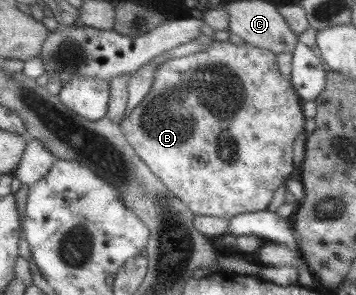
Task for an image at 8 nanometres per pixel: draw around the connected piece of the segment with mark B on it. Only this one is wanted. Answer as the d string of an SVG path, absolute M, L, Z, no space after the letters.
M212 41L205 50L193 52L179 58L163 61L155 70L149 90L141 98L131 112L118 122L127 144L137 156L149 167L155 177L161 181L170 193L173 193L195 215L230 219L239 213L262 211L267 208L273 191L283 185L291 177L293 162L291 161L291 144L296 134L303 131L304 116L300 107L301 100L296 95L292 84L280 73L275 54L269 50L259 49L249 44L235 46L228 42Z

